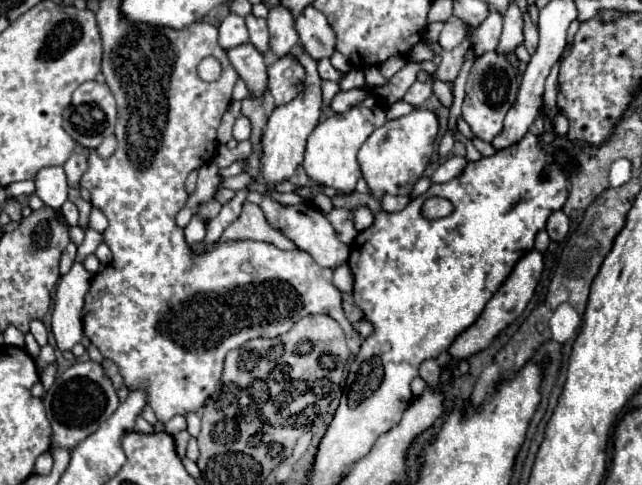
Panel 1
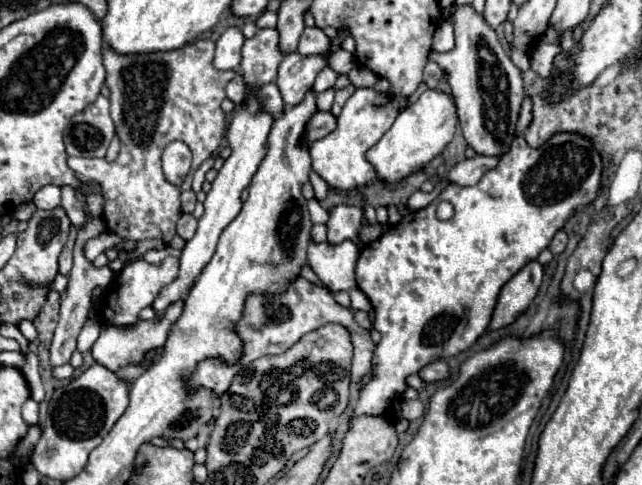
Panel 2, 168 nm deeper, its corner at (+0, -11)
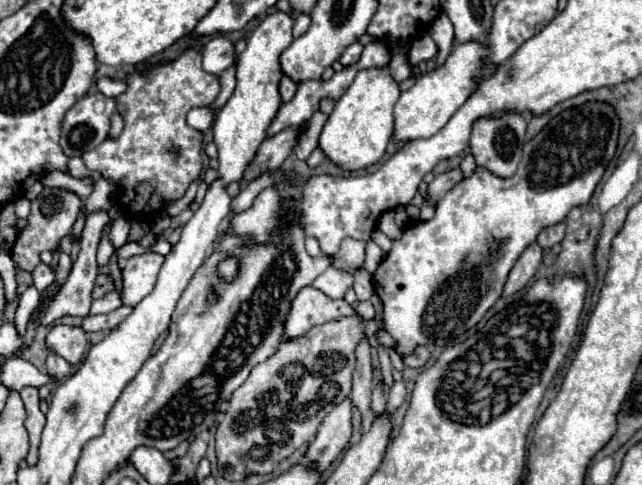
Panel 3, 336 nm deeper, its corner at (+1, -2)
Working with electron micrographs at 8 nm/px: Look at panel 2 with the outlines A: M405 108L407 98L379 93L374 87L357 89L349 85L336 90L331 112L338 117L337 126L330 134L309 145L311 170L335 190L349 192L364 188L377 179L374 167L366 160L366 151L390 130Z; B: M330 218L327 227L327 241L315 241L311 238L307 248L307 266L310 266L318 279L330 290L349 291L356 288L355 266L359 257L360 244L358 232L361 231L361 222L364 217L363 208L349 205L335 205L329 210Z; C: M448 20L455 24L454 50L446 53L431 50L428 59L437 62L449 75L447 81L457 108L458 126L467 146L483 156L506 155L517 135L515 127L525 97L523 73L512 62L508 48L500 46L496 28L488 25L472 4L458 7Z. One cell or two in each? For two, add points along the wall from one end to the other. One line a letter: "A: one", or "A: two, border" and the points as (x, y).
A: two, border (356, 88), (345, 102), (337, 116)
B: two, border (326, 242), (337, 243), (344, 239), (351, 239), (358, 244)
C: one

